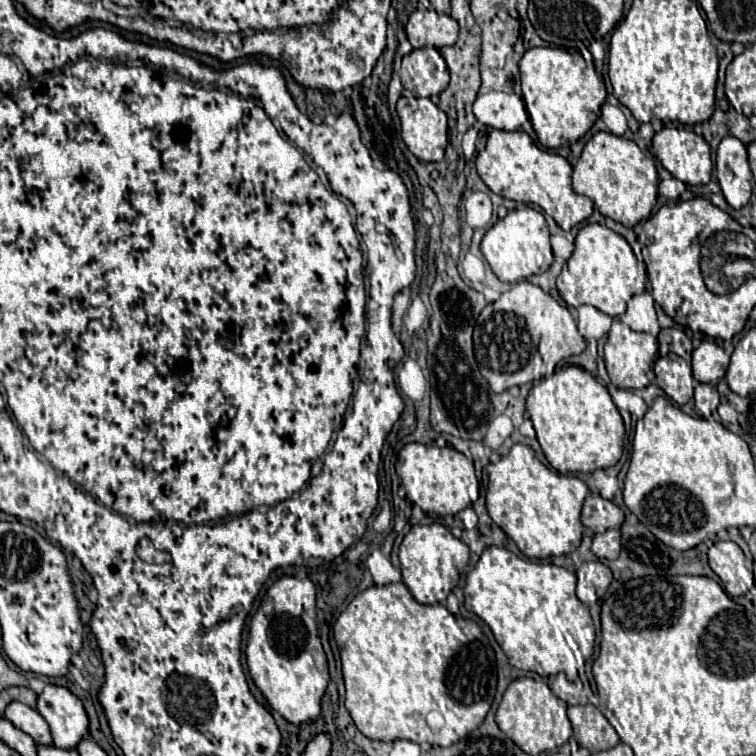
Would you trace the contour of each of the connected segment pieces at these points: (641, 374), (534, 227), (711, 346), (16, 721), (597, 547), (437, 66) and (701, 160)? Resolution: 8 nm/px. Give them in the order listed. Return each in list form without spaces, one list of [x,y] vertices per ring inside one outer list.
[[[614,319],[612,329],[608,333],[608,341],[604,345],[604,363],[610,375],[610,381],[622,389],[644,389],[650,385],[650,369],[658,355],[658,341],[648,333],[636,333],[630,327],[622,325]]]
[[[532,207],[512,209],[512,211],[508,211],[508,215],[504,219],[498,219],[482,237],[480,249],[486,257],[486,261],[490,263],[492,271],[498,275],[498,279],[506,281],[506,283],[516,283],[530,275],[544,273],[554,261],[546,219],[540,211],[536,211]]]
[[[704,341],[692,353],[692,373],[700,383],[716,383],[728,371],[730,357],[714,341]]]
[[[14,701],[6,707],[6,719],[14,727],[18,727],[26,735],[30,735],[36,741],[36,745],[52,745],[52,735],[50,735],[48,723],[36,709],[30,709],[28,705]]]
[[[612,529],[612,531],[604,531],[600,535],[594,535],[592,539],[592,553],[598,559],[618,559],[620,553],[620,531]]]
[[[434,47],[414,49],[402,59],[401,83],[414,97],[436,97],[450,81],[444,57]]]
[[[666,125],[654,135],[652,155],[682,183],[704,185],[712,177],[710,145],[694,131]]]

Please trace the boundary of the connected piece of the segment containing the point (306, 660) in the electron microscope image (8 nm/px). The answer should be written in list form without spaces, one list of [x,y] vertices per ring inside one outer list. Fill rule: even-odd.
[[[282,577],[268,589],[268,599],[272,601],[272,611],[264,613],[258,609],[250,623],[246,647],[248,673],[268,705],[288,723],[314,723],[320,717],[320,705],[328,685],[326,655],[316,627],[316,587],[310,579]]]

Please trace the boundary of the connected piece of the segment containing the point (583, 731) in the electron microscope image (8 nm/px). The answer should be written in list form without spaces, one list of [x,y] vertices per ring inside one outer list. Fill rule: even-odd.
[[[590,703],[568,707],[568,719],[572,723],[574,739],[590,753],[612,749],[620,743],[616,729],[608,723],[602,711]]]

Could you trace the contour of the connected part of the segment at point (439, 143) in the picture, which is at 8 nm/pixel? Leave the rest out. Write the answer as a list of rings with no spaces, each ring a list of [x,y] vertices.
[[[404,93],[396,103],[402,123],[402,141],[420,161],[442,161],[448,145],[446,113],[430,99],[414,99]]]

